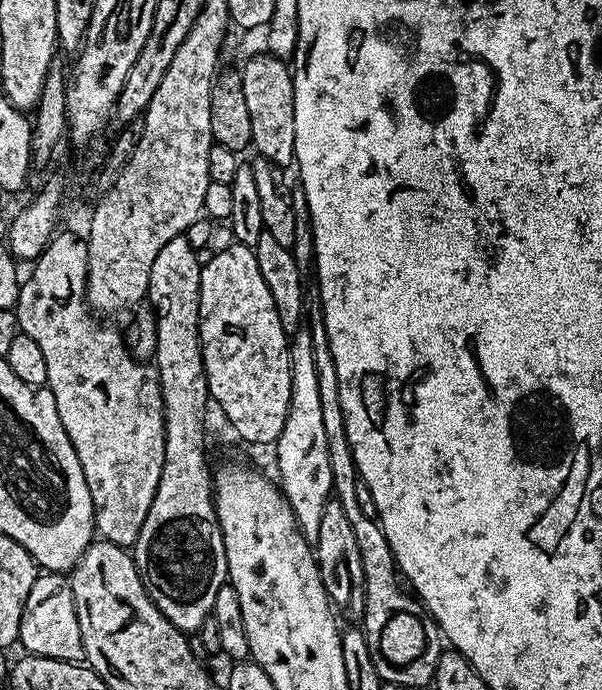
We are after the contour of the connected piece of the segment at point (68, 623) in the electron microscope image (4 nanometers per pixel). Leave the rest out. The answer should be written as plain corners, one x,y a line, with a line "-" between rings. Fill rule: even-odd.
44,572
37,575
34,586
30,586
30,598
26,598
26,606
22,610
22,626
20,627
19,647
24,647
25,653
59,660
80,662
84,660
84,643
82,630
78,626
78,614
74,606
72,581
67,575
59,572

